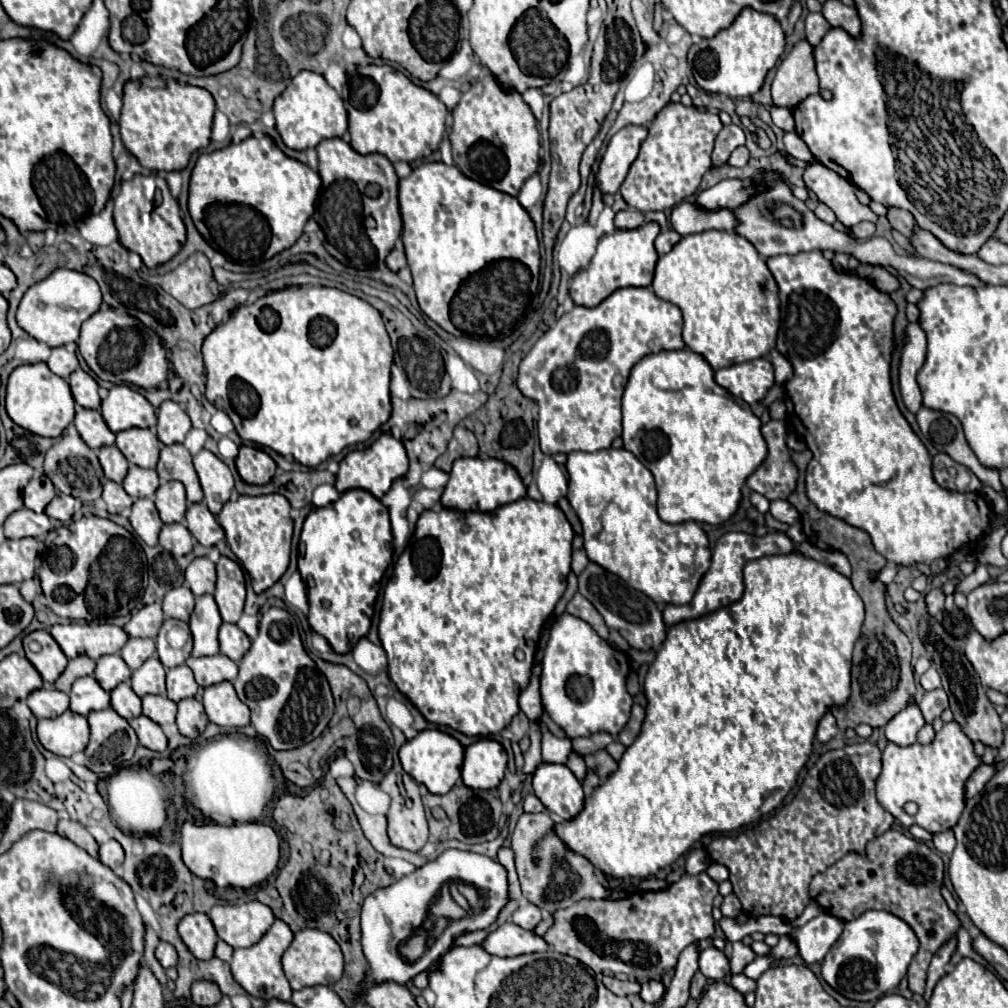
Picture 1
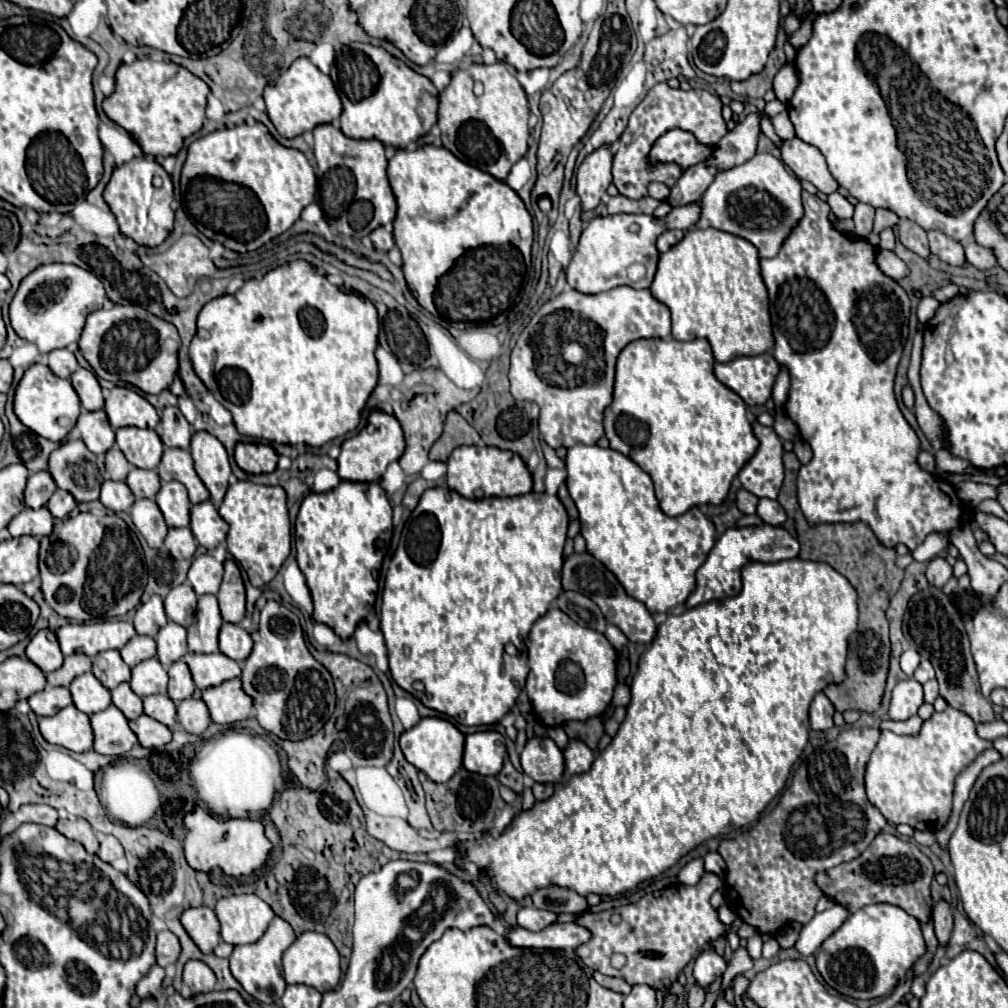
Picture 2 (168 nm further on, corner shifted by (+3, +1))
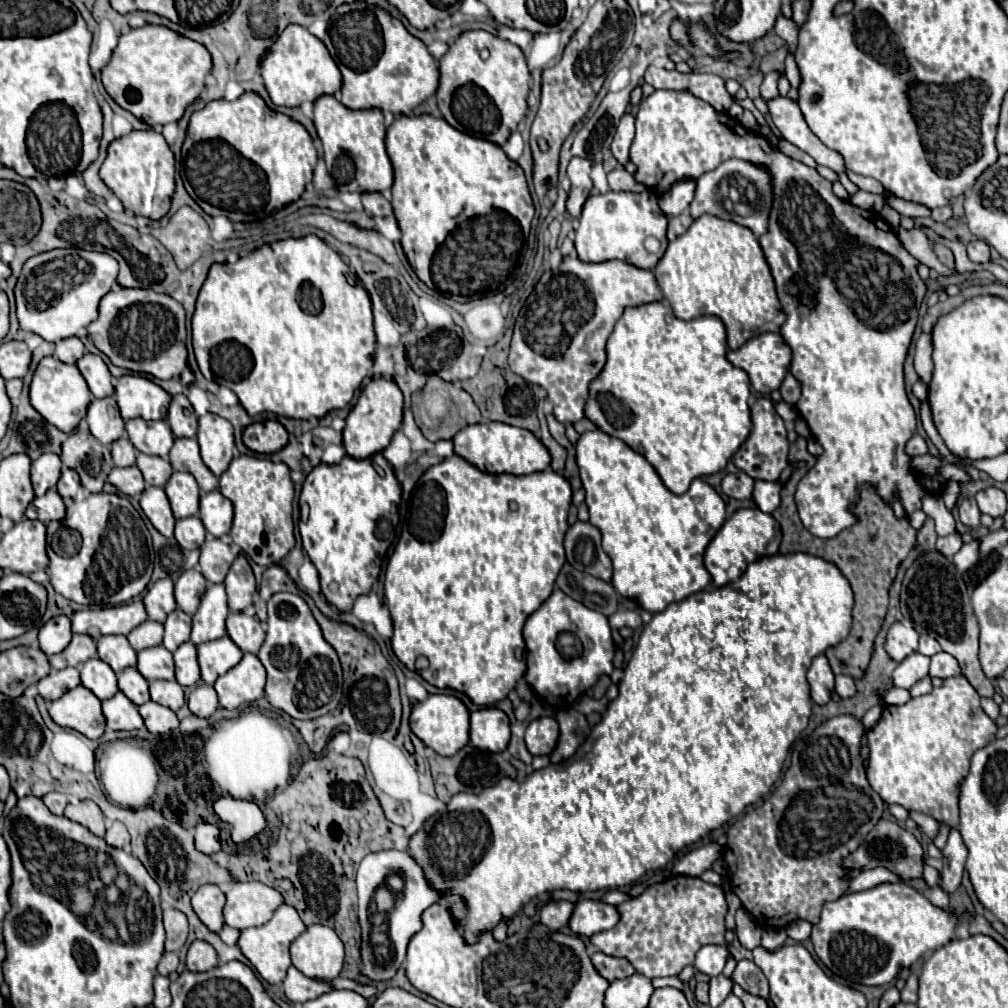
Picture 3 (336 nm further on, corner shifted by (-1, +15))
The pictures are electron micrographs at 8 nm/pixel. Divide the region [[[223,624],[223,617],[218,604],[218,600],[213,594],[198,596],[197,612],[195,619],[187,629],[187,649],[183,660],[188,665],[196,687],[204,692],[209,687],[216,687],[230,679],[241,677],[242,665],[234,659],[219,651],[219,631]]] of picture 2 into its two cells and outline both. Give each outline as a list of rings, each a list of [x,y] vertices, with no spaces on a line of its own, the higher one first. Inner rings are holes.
[[[213,594],[198,596],[195,619],[187,629],[189,653],[209,654],[219,651],[219,631],[223,617]]]
[[[220,651],[209,654],[186,652],[183,660],[191,671],[196,687],[202,692],[242,674],[242,665]]]

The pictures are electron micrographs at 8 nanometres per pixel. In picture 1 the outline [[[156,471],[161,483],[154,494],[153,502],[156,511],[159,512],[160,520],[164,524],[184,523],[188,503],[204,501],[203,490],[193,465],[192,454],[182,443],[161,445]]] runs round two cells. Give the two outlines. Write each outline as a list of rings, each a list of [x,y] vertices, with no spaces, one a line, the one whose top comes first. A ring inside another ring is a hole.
[[[182,443],[161,445],[156,471],[161,482],[178,481],[186,490],[188,503],[204,501],[203,490],[192,461],[192,454]]]
[[[178,481],[161,482],[154,494],[153,502],[164,524],[185,522],[188,500],[183,484]]]

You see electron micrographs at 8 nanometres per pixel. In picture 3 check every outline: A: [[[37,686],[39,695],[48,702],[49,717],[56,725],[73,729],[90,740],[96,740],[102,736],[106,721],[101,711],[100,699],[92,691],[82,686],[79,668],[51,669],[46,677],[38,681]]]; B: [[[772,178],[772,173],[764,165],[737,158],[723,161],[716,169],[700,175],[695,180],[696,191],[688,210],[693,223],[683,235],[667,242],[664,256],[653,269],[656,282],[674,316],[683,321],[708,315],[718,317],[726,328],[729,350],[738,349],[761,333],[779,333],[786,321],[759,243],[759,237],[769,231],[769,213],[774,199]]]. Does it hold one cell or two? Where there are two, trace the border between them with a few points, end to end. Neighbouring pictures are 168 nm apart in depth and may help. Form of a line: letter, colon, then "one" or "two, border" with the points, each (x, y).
A: two, border (81, 684), (64, 693), (48, 702)
B: two, border (693, 220), (701, 214), (713, 214), (746, 226), (758, 238)

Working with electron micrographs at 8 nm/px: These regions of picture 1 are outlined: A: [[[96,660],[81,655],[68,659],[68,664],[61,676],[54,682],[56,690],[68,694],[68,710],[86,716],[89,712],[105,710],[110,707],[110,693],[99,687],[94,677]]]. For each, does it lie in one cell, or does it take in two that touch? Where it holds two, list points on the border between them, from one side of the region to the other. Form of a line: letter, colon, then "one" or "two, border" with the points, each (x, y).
A: two, border (93, 675), (82, 675), (79, 677), (71, 685), (68, 693)

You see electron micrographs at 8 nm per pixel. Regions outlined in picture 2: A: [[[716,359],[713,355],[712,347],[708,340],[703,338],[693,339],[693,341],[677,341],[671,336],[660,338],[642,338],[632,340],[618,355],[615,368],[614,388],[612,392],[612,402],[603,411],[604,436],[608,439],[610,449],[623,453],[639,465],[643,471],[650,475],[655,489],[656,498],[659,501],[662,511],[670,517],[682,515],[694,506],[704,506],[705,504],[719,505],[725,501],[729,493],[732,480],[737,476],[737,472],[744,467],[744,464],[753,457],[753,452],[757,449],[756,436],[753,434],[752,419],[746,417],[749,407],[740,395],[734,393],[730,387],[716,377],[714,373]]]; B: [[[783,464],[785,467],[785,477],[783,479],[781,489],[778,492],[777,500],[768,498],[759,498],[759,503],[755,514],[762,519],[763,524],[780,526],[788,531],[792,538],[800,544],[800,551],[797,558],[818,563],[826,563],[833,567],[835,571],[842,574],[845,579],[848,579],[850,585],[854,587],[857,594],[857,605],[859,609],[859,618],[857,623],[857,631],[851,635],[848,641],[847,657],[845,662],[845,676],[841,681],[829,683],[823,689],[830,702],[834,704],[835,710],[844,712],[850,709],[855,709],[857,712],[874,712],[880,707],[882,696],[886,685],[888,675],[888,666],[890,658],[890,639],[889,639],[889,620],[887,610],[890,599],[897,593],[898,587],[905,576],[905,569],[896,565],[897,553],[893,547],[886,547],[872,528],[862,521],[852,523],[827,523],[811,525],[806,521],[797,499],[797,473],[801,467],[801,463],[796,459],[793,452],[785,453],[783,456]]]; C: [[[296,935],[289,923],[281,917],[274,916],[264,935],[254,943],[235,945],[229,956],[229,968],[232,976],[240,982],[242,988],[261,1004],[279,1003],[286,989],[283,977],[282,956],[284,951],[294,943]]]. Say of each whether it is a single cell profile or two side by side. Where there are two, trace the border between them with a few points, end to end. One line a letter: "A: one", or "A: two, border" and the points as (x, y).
A: one
B: two, border (777, 499), (784, 512), (783, 523), (779, 525)
C: one

